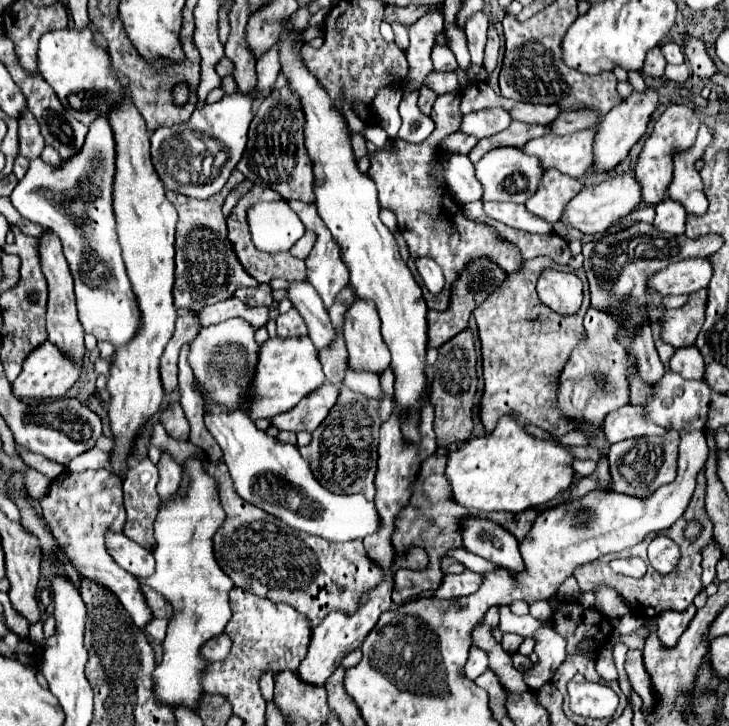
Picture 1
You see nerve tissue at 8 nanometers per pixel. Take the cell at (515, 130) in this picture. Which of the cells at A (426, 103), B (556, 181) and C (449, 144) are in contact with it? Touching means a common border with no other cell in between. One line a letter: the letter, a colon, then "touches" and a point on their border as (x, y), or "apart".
A: apart
B: apart
C: touches (473, 147)

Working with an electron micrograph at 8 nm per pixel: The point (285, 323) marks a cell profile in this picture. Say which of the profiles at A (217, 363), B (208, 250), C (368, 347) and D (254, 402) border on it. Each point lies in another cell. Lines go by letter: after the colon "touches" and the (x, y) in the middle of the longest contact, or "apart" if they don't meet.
A: apart
B: apart
C: apart
D: touches (291, 337)

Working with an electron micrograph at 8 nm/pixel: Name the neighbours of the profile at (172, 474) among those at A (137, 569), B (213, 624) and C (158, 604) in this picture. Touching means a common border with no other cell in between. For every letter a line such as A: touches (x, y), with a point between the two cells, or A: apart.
A: apart
B: touches (171, 499)
C: apart

